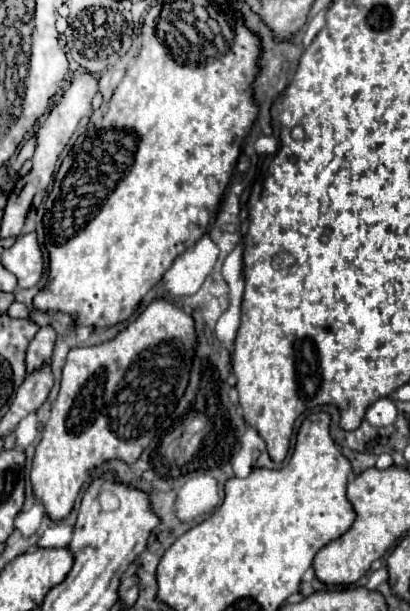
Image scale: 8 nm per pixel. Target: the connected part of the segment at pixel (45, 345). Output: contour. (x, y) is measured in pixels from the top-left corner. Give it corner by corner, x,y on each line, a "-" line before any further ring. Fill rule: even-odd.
52,325
40,327
38,333
36,333
36,337
28,345
28,355
26,355
26,367
28,367
28,371
38,369
42,363
46,363
52,357
54,343
56,343
56,331
54,331
54,327

